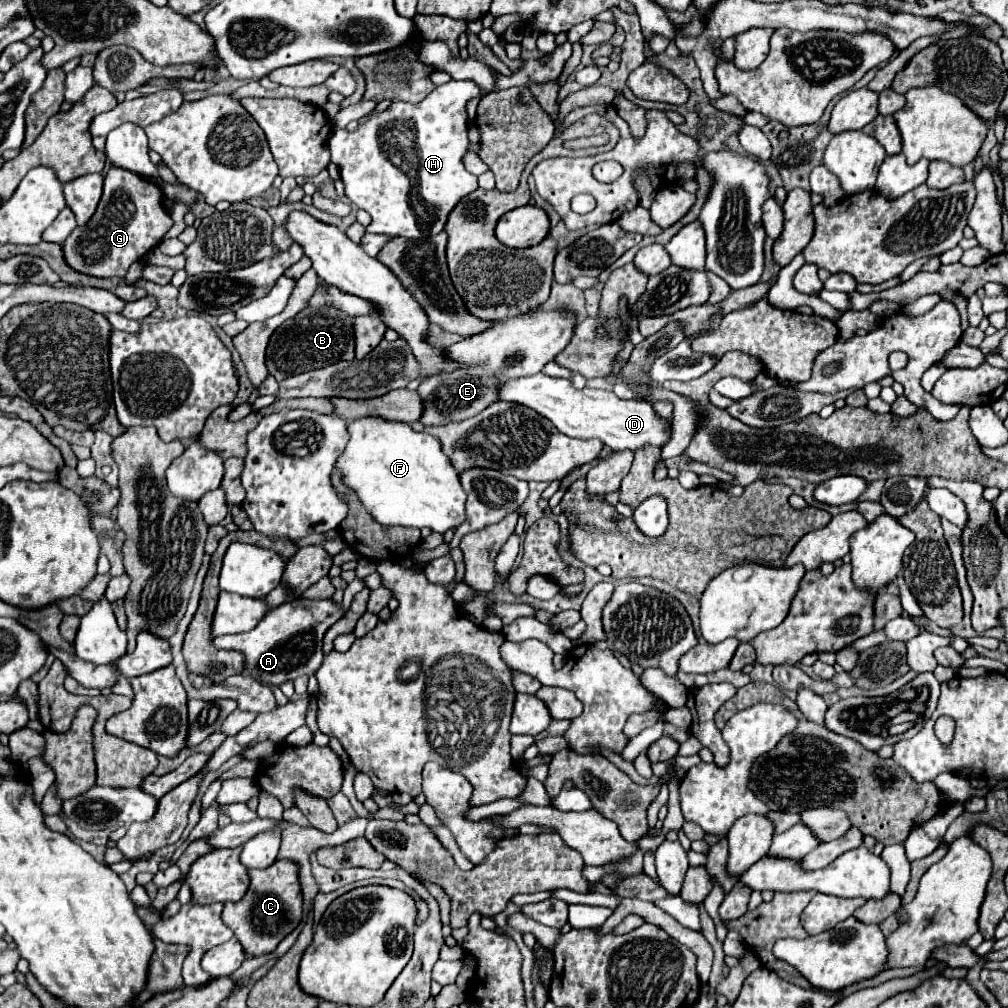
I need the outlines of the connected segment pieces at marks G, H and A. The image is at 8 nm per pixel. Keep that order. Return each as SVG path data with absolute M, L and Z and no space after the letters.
M111 166L105 174L103 196L97 212L87 222L87 226L77 226L63 242L67 264L77 272L99 278L125 278L129 266L141 260L151 248L155 248L173 224L161 200L163 192L155 182L131 170Z
M451 80L449 84L437 86L423 102L407 104L393 102L383 114L371 118L367 124L359 126L355 132L333 128L329 136L331 162L341 170L341 180L345 184L347 198L371 214L371 224L365 228L371 234L385 236L405 236L423 238L443 230L447 214L453 210L459 198L477 190L477 176L467 174L463 166L463 156L469 152L469 122L467 104L479 98L483 88L471 80Z
M297 598L293 602L281 604L275 610L269 610L249 632L213 638L213 646L243 654L245 672L261 684L279 686L287 680L295 680L297 676L315 678L315 672L319 670L323 660L323 634L341 616L343 610L333 600Z

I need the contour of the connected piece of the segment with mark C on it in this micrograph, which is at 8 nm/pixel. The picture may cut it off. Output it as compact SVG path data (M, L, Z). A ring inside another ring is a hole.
M277 860L269 868L249 870L249 890L239 902L229 902L223 908L223 922L233 930L247 956L269 954L277 944L301 922L301 888L297 866L291 860Z

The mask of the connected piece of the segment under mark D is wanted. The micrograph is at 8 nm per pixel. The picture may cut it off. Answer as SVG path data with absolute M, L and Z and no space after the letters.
M535 374L527 378L519 378L515 382L507 382L503 390L499 390L499 400L519 402L523 406L533 408L535 412L549 418L559 432L571 438L591 440L597 438L613 450L639 450L643 446L665 446L671 440L671 422L661 418L651 402L647 400L621 400L613 392L583 388L575 390L569 380L549 378L545 374Z

